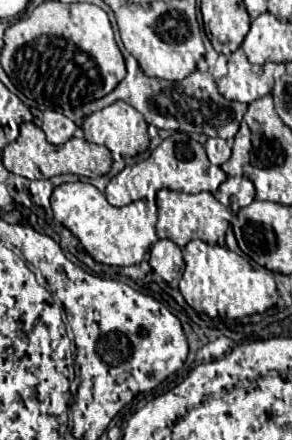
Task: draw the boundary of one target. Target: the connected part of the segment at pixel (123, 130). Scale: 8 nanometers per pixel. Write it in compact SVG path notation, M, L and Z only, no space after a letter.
M118 100L118 102L110 104L110 106L106 106L106 108L94 112L94 114L90 114L90 116L84 120L84 124L82 124L84 138L86 138L88 142L102 144L102 146L106 146L112 154L120 154L120 156L124 156L124 158L126 158L126 156L138 156L138 154L142 154L142 152L148 148L150 136L148 136L146 128L148 128L148 124L146 124L144 116L142 116L138 110L134 110L130 104L122 102L122 100Z

